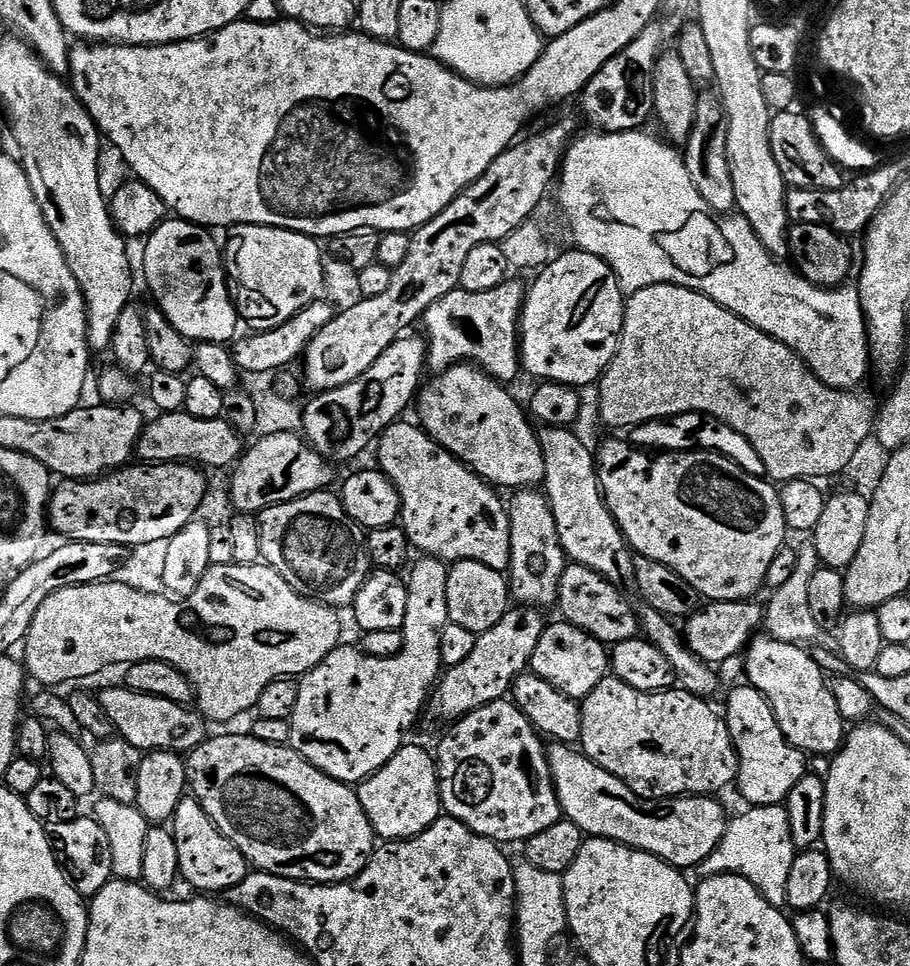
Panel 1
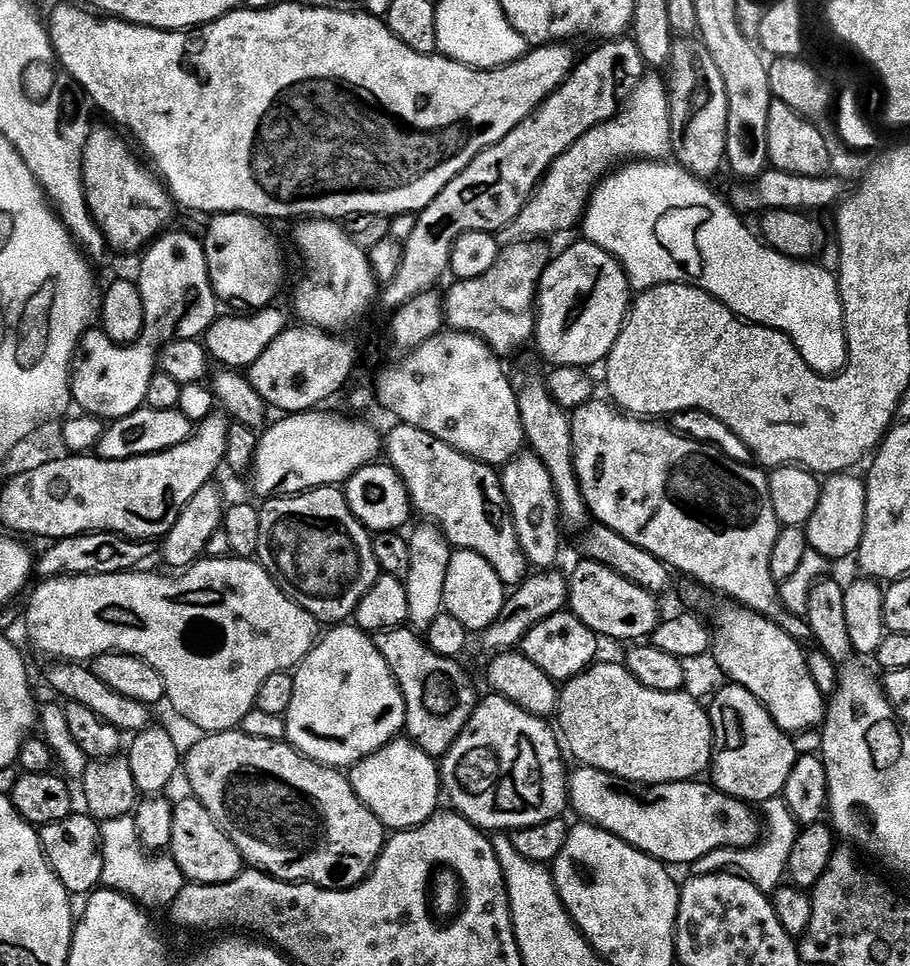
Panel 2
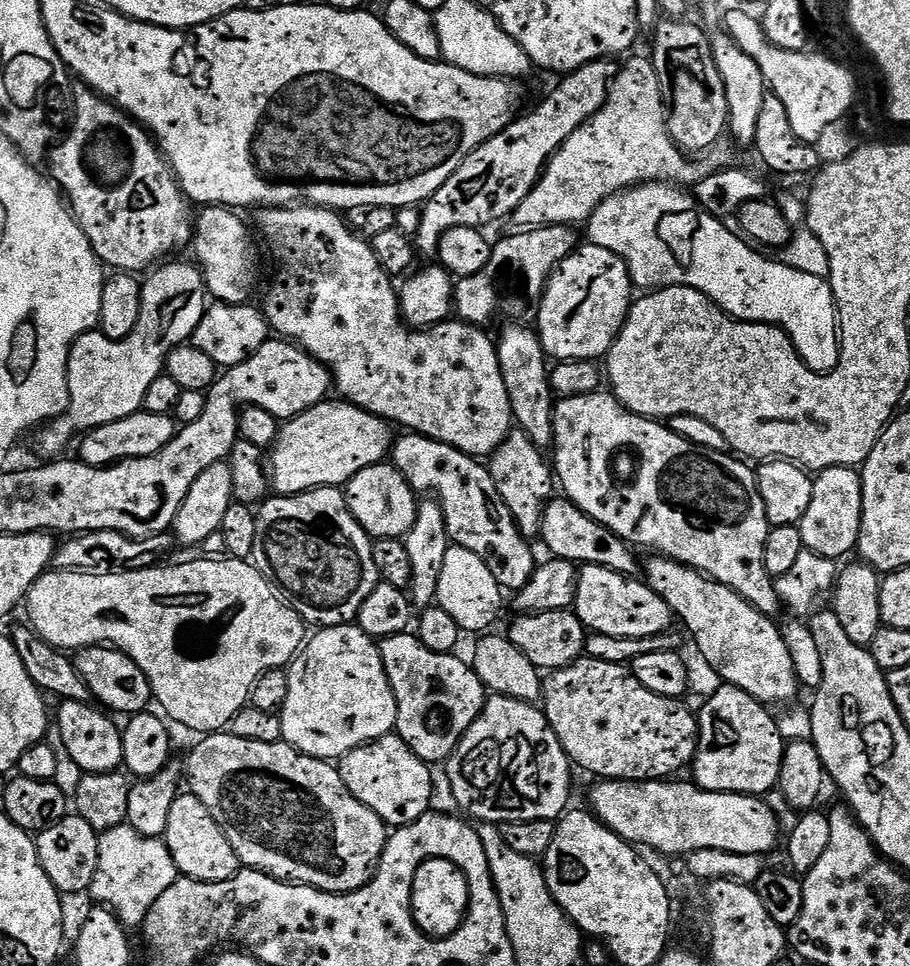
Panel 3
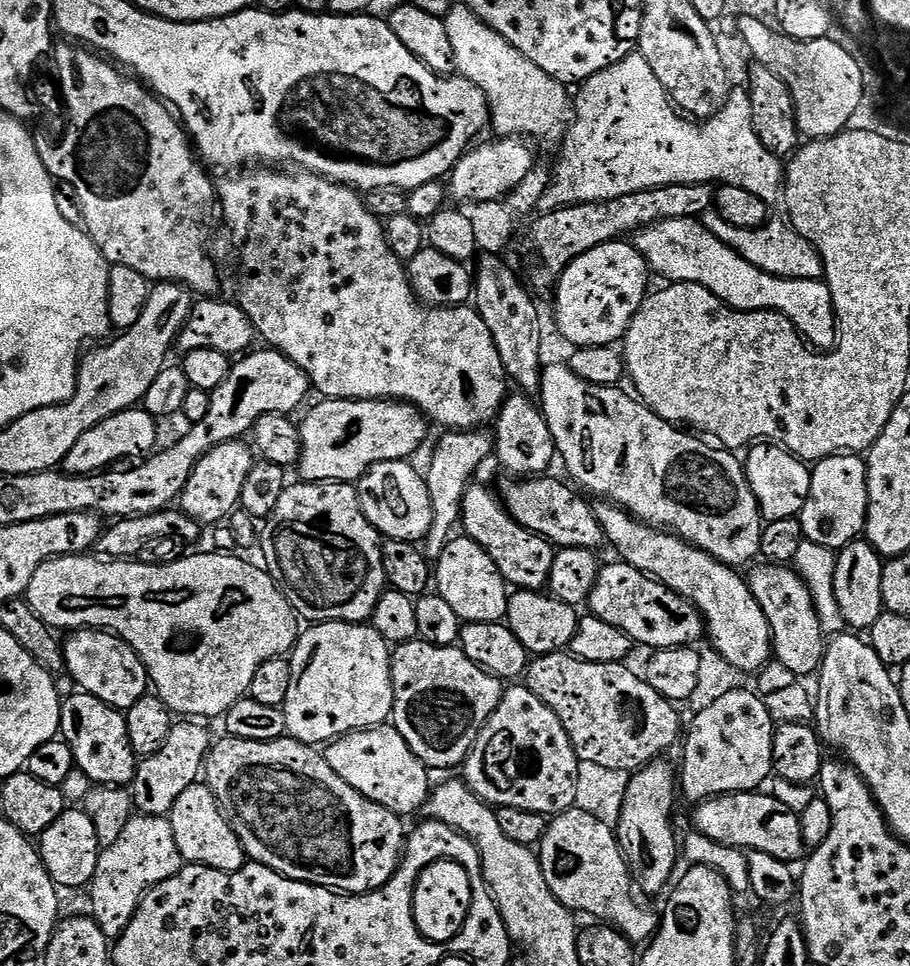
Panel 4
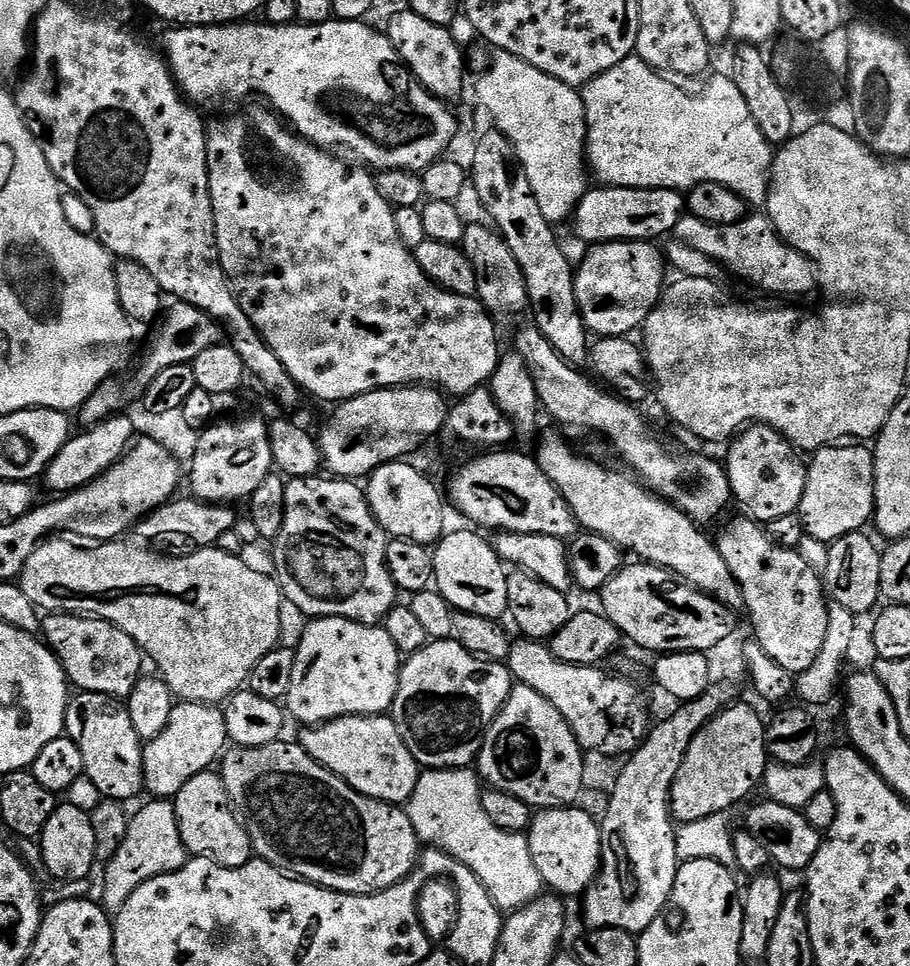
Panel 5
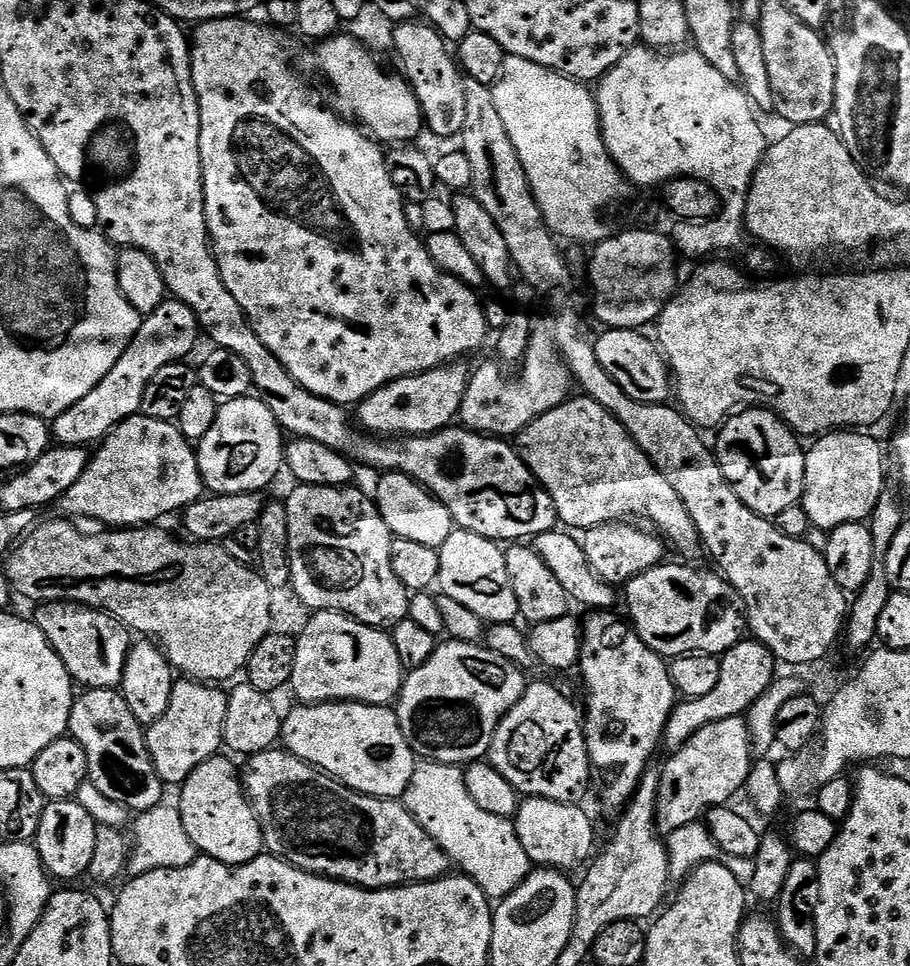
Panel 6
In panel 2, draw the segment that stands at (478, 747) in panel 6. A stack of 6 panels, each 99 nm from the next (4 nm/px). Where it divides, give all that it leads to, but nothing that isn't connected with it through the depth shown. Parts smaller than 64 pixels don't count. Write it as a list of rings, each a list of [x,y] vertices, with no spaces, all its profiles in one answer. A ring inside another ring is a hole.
[[[411,627],[392,628],[388,632],[375,633],[378,653],[389,664],[406,702],[407,739],[433,758],[443,758],[452,749],[452,744],[462,734],[478,696],[464,678],[464,672],[456,660],[434,654],[427,643],[411,632]]]

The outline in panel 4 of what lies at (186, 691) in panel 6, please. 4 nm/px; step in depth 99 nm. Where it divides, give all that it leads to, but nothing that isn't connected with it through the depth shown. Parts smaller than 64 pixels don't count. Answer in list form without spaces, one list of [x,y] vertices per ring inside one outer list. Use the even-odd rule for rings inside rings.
[[[200,722],[173,723],[163,746],[150,757],[141,759],[136,765],[136,776],[132,779],[130,791],[135,811],[142,816],[168,816],[174,802],[180,795],[201,779],[204,761],[212,749],[211,736]]]

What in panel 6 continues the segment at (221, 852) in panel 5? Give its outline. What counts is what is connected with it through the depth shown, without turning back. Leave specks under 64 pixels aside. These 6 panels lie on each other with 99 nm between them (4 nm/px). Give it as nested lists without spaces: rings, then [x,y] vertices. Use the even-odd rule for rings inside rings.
[[[217,754],[202,762],[179,789],[178,807],[182,826],[186,826],[186,834],[190,834],[190,842],[194,842],[197,853],[235,866],[257,860],[265,846],[260,823],[244,792],[241,769],[235,768],[227,758],[227,755]]]

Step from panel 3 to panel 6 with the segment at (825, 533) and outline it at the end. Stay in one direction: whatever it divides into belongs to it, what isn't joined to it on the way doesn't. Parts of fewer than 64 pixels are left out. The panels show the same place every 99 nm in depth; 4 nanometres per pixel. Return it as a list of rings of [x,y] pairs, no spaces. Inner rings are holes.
[[[837,430],[834,432],[825,432],[813,443],[817,443],[813,448],[809,447],[807,449],[804,458],[804,494],[802,503],[808,515],[808,522],[811,527],[831,530],[836,527],[846,526],[847,523],[864,522],[871,517],[874,506],[878,506],[878,498],[884,493],[886,487],[886,481],[884,481],[884,448],[874,437],[868,435],[872,434],[864,430]]]

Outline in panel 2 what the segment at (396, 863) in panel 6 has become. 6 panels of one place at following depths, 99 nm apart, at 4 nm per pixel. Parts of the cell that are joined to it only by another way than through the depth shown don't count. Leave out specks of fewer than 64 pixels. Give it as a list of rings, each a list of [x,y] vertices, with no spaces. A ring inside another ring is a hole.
[[[239,730],[231,732],[213,732],[205,735],[192,749],[186,752],[186,772],[188,768],[188,784],[192,787],[191,795],[200,801],[202,806],[214,818],[219,828],[234,842],[234,846],[240,851],[240,855],[253,869],[266,872],[275,880],[299,882],[301,884],[316,884],[319,888],[343,890],[355,888],[376,867],[376,859],[380,857],[380,851],[386,843],[386,829],[384,823],[371,812],[364,803],[356,797],[352,789],[351,779],[343,771],[328,768],[324,764],[316,764],[313,760],[296,751],[291,744],[284,740],[267,740],[266,738],[254,738]]]

